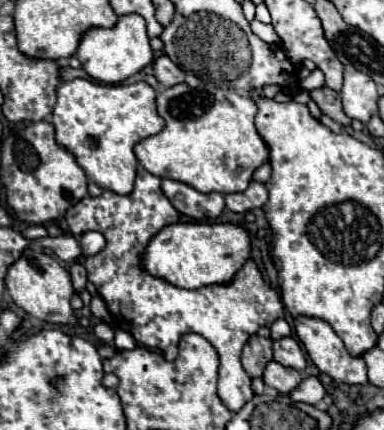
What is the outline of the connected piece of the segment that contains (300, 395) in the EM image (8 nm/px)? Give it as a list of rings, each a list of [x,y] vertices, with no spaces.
[[[305,377],[299,387],[295,387],[289,393],[291,401],[295,403],[309,403],[309,405],[317,405],[323,397],[325,397],[325,389],[321,385],[321,381],[317,377]]]

